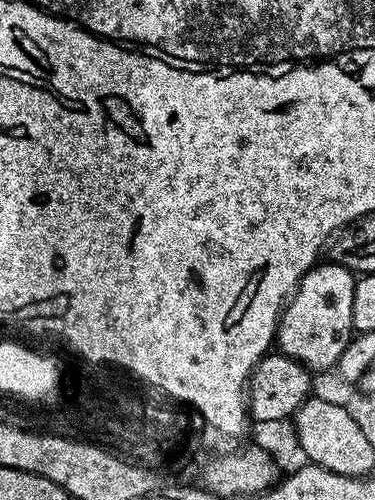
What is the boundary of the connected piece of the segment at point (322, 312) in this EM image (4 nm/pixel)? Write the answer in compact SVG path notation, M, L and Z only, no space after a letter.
M324 262L304 274L295 295L287 300L276 324L275 342L278 347L280 343L279 350L297 363L304 364L313 373L328 371L331 367L333 370L349 341L354 338L350 313L354 309L357 276L341 263Z

